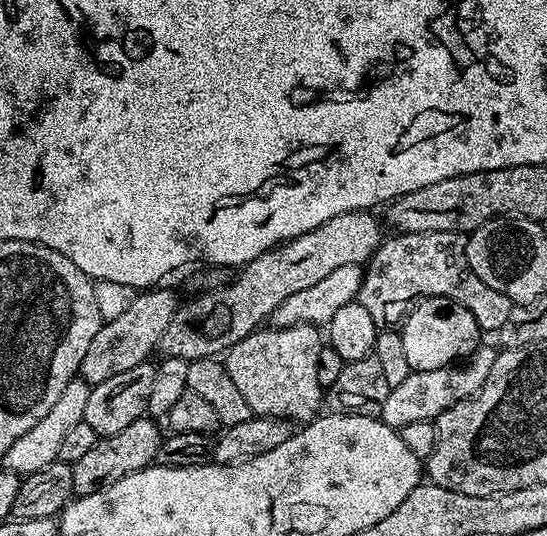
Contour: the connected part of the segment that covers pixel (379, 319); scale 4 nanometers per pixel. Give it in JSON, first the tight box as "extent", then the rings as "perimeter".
{"extent":[356,231,515,333],"perimeter":[[[437,231],[436,233],[394,233],[391,234],[381,245],[374,256],[365,264],[362,273],[362,284],[358,290],[356,302],[364,305],[368,309],[368,314],[372,321],[380,325],[398,325],[405,320],[411,306],[423,299],[432,297],[444,297],[464,305],[472,317],[476,317],[479,328],[483,332],[490,331],[496,333],[500,325],[504,325],[504,320],[508,318],[508,313],[512,313],[515,304],[510,302],[504,293],[496,293],[492,285],[484,285],[466,260],[466,239],[456,231]]]}

